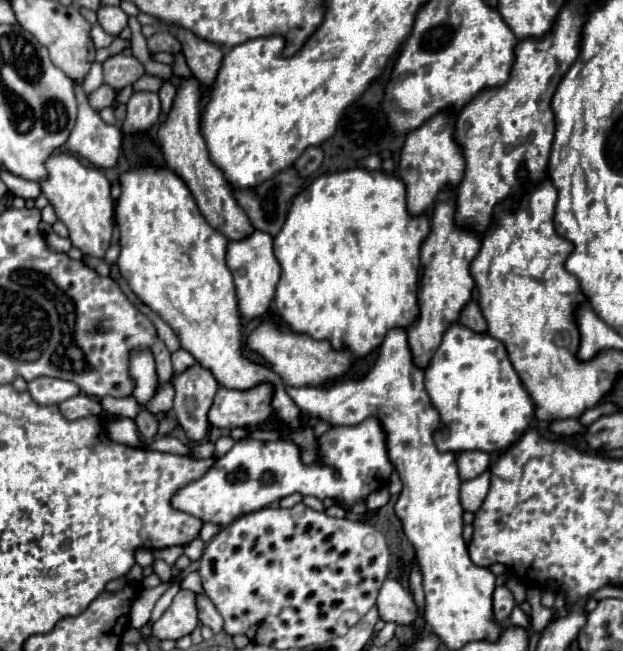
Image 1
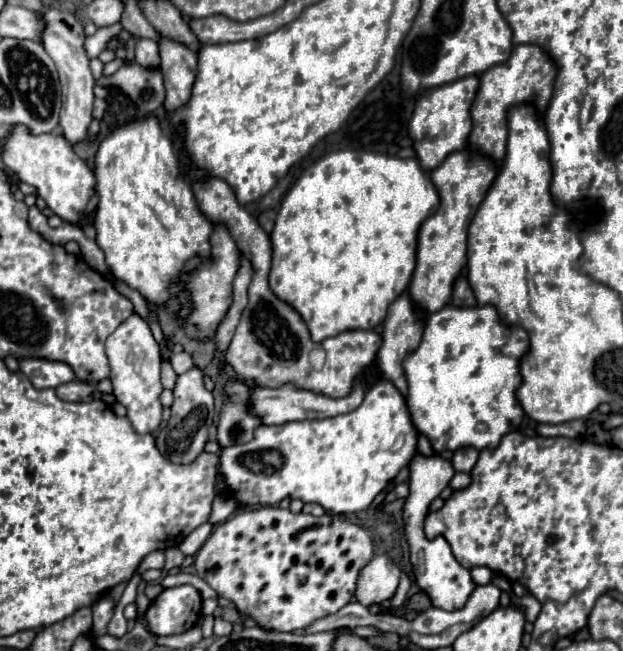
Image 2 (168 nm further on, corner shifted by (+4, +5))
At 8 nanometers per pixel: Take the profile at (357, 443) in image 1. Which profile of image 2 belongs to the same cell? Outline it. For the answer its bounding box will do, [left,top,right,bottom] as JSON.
[217,380,417,514]

